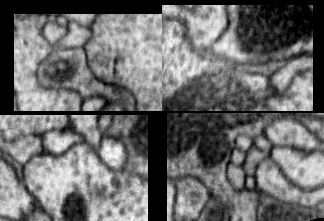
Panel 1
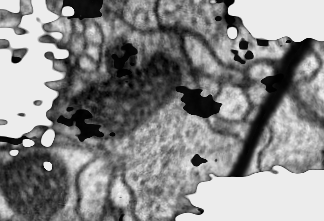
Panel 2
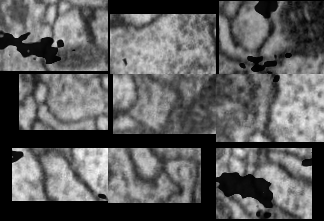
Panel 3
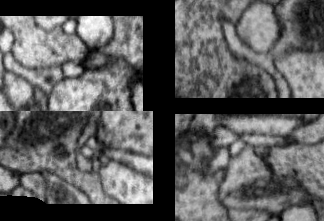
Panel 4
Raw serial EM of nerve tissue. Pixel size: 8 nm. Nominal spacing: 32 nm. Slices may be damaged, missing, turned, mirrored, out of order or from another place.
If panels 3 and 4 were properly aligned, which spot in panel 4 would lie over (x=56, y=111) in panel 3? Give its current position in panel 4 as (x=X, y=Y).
(x=22, y=57)

